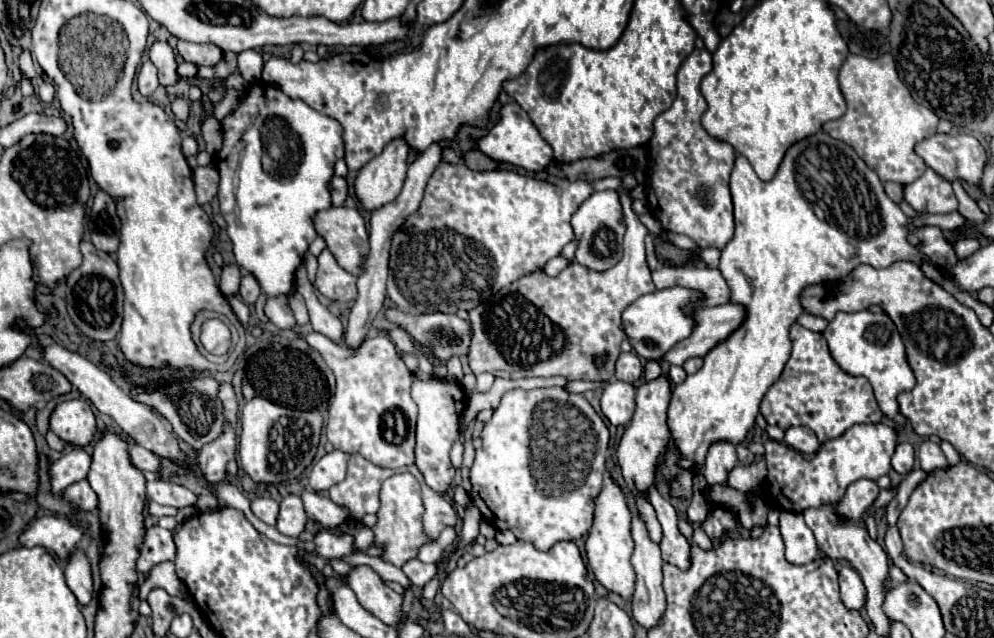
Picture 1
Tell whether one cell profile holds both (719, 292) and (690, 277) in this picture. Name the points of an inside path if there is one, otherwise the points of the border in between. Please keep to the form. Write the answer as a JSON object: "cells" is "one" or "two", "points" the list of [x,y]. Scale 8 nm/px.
{"cells":"one","points":[[716,287]]}

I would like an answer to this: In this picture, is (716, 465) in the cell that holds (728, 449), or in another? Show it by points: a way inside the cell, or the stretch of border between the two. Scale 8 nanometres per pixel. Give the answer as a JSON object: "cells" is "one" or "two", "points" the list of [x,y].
{"cells":"one","points":[[717,449]]}

